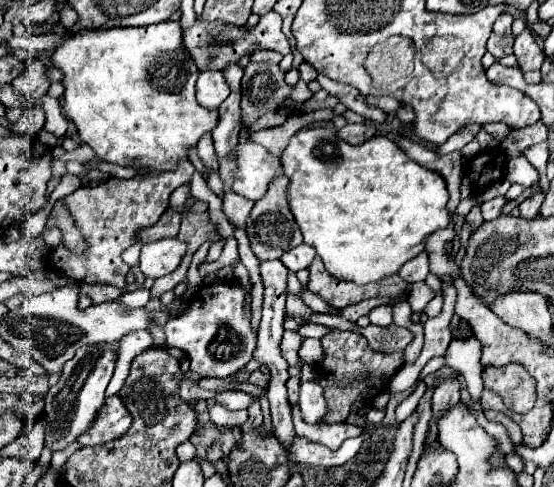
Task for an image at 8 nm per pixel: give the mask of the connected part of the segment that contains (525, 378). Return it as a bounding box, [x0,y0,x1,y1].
[483,364,535,414]

